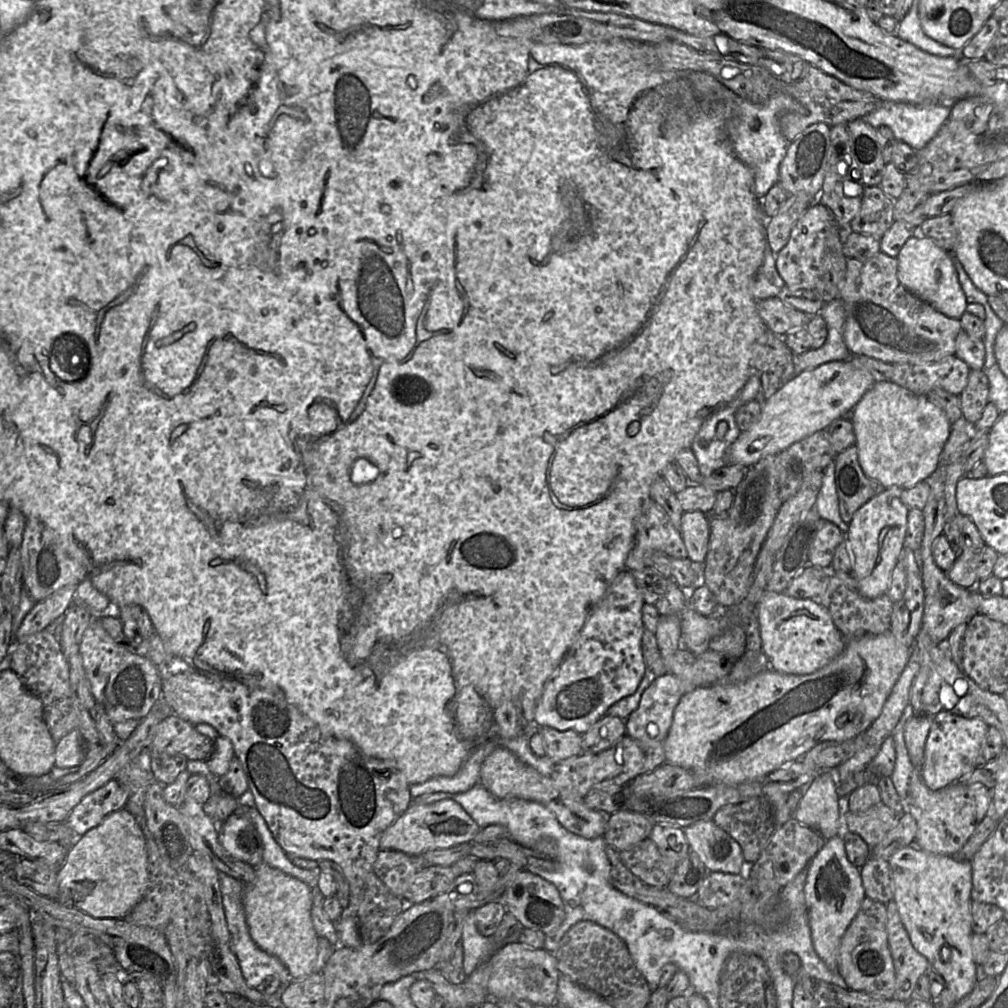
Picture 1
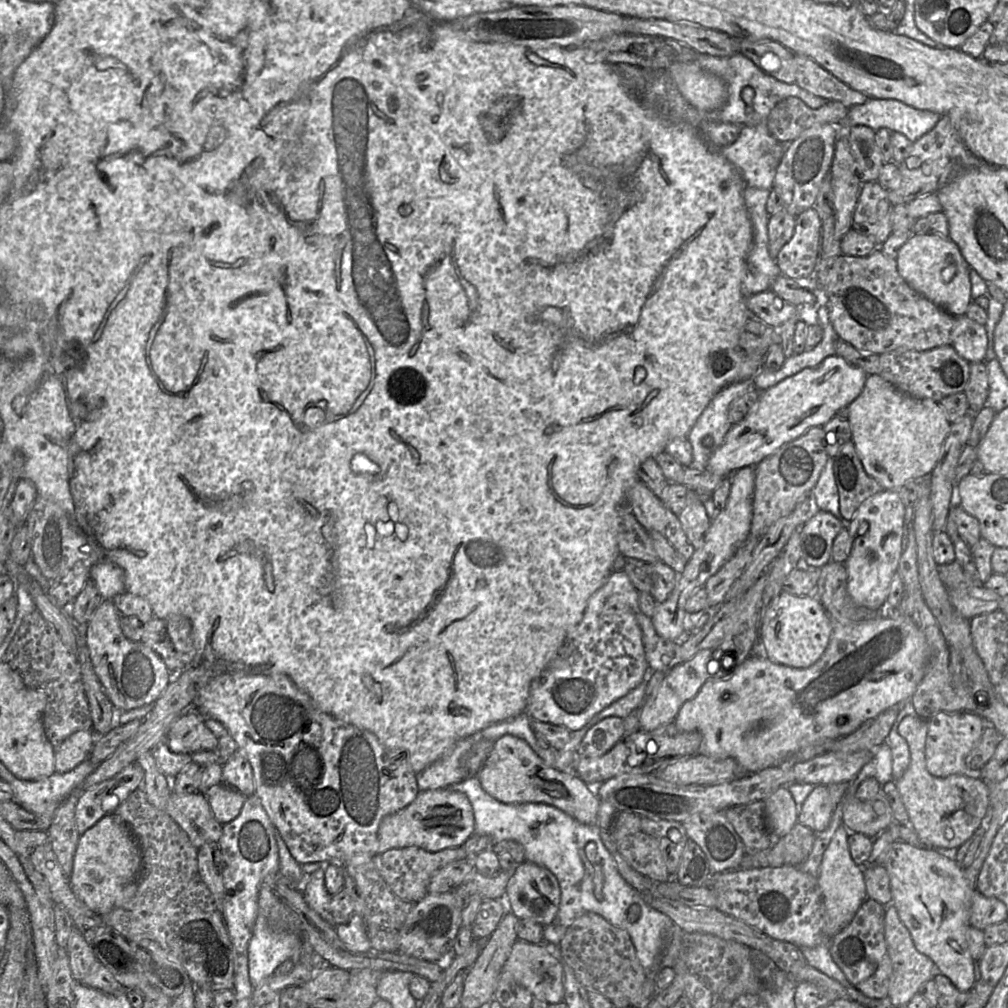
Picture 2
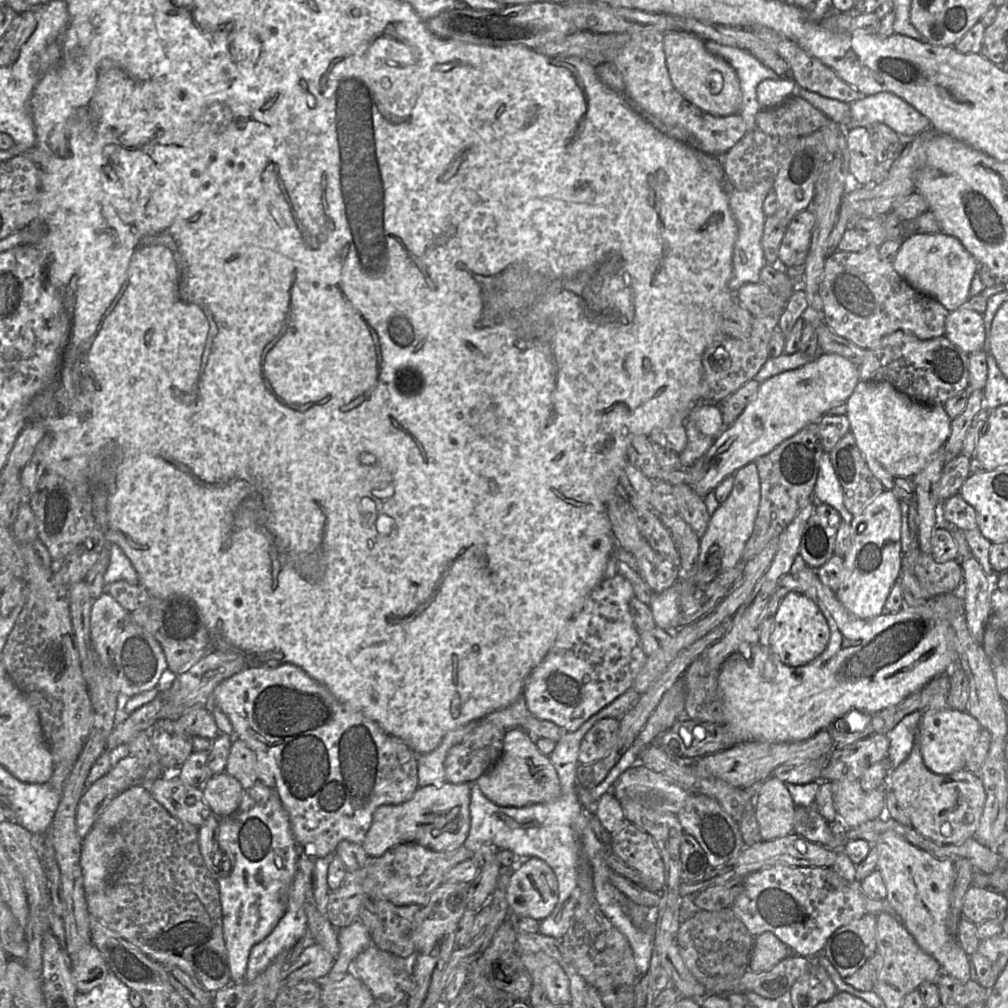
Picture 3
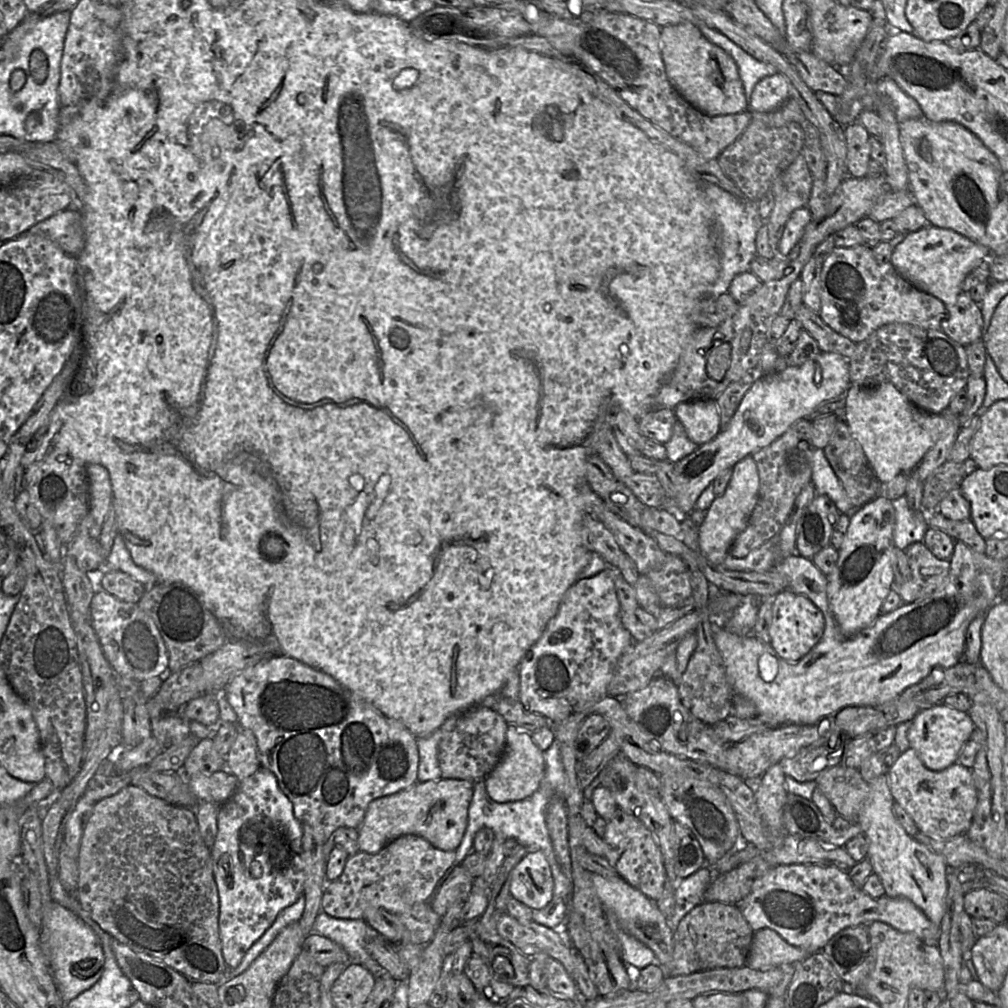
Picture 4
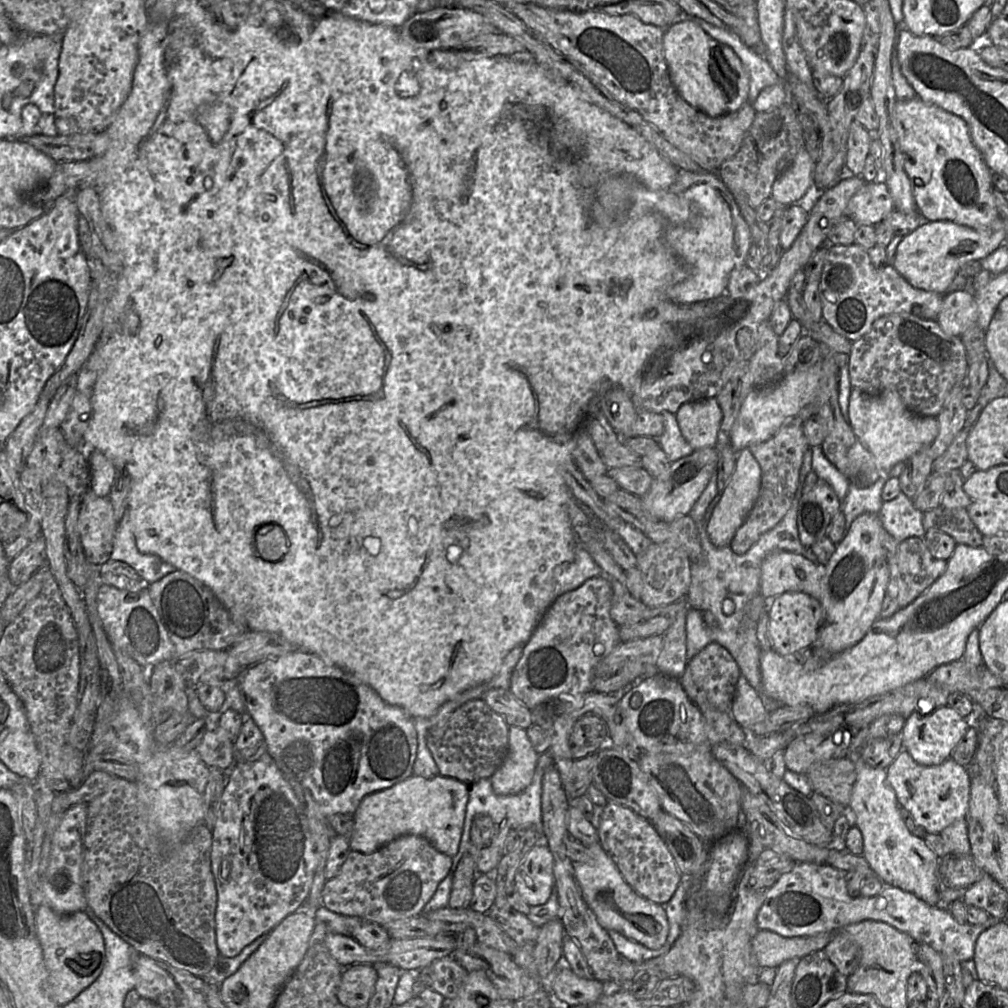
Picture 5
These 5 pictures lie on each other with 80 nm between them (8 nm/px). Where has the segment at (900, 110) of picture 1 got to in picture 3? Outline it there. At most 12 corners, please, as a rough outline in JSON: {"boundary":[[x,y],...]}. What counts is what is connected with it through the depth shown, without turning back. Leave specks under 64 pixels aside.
{"boundary":[[891,92],[850,103],[843,130],[883,123],[905,140],[930,121]]}

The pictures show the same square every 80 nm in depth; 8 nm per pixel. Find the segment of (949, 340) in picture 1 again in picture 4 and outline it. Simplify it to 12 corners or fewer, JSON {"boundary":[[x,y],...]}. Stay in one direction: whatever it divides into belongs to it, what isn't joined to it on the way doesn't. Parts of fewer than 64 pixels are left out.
{"boundary":[[862,244],[822,266],[821,319],[860,343],[946,310]]}

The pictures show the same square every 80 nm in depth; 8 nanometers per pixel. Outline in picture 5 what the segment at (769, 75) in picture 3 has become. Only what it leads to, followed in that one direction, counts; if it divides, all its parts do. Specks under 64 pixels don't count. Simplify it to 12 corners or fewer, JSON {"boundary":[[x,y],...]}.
{"boundary":[[700,18],[693,20],[716,41],[729,46],[749,75],[749,103],[764,88],[784,82],[766,59],[735,33]]}

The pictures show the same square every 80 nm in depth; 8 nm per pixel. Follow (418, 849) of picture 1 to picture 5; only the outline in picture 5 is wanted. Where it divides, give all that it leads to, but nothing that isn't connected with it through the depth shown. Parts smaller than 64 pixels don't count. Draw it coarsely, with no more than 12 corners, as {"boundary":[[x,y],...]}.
{"boundary":[[411,775],[361,800],[350,848],[416,835],[453,857],[468,785]]}

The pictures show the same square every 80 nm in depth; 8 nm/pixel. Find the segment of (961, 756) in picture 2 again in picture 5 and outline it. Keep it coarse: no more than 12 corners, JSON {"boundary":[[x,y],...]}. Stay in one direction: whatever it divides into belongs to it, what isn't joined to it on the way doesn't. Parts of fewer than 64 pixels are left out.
{"boundary":[[948,705],[913,713],[903,750],[920,765],[940,765],[971,725]]}

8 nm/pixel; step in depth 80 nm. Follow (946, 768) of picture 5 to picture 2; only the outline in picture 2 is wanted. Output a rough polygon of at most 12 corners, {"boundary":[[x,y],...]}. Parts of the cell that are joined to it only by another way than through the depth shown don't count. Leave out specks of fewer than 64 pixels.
{"boundary":[[927,720],[898,731],[910,763],[895,785],[925,848],[955,851],[981,825],[989,790],[969,772],[932,776]]}

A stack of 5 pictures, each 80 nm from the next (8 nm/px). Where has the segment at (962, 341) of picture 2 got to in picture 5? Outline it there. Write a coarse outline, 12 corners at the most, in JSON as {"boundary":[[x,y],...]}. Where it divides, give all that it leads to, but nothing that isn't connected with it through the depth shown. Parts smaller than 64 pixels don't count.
{"boundary":[[966,291],[947,292],[937,322],[960,337],[978,321]]}

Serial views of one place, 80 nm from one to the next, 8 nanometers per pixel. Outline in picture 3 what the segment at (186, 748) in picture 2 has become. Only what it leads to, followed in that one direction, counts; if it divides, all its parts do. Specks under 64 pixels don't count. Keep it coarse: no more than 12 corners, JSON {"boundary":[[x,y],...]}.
{"boundary":[[194,706],[174,721],[174,732],[215,739],[212,711]]}

